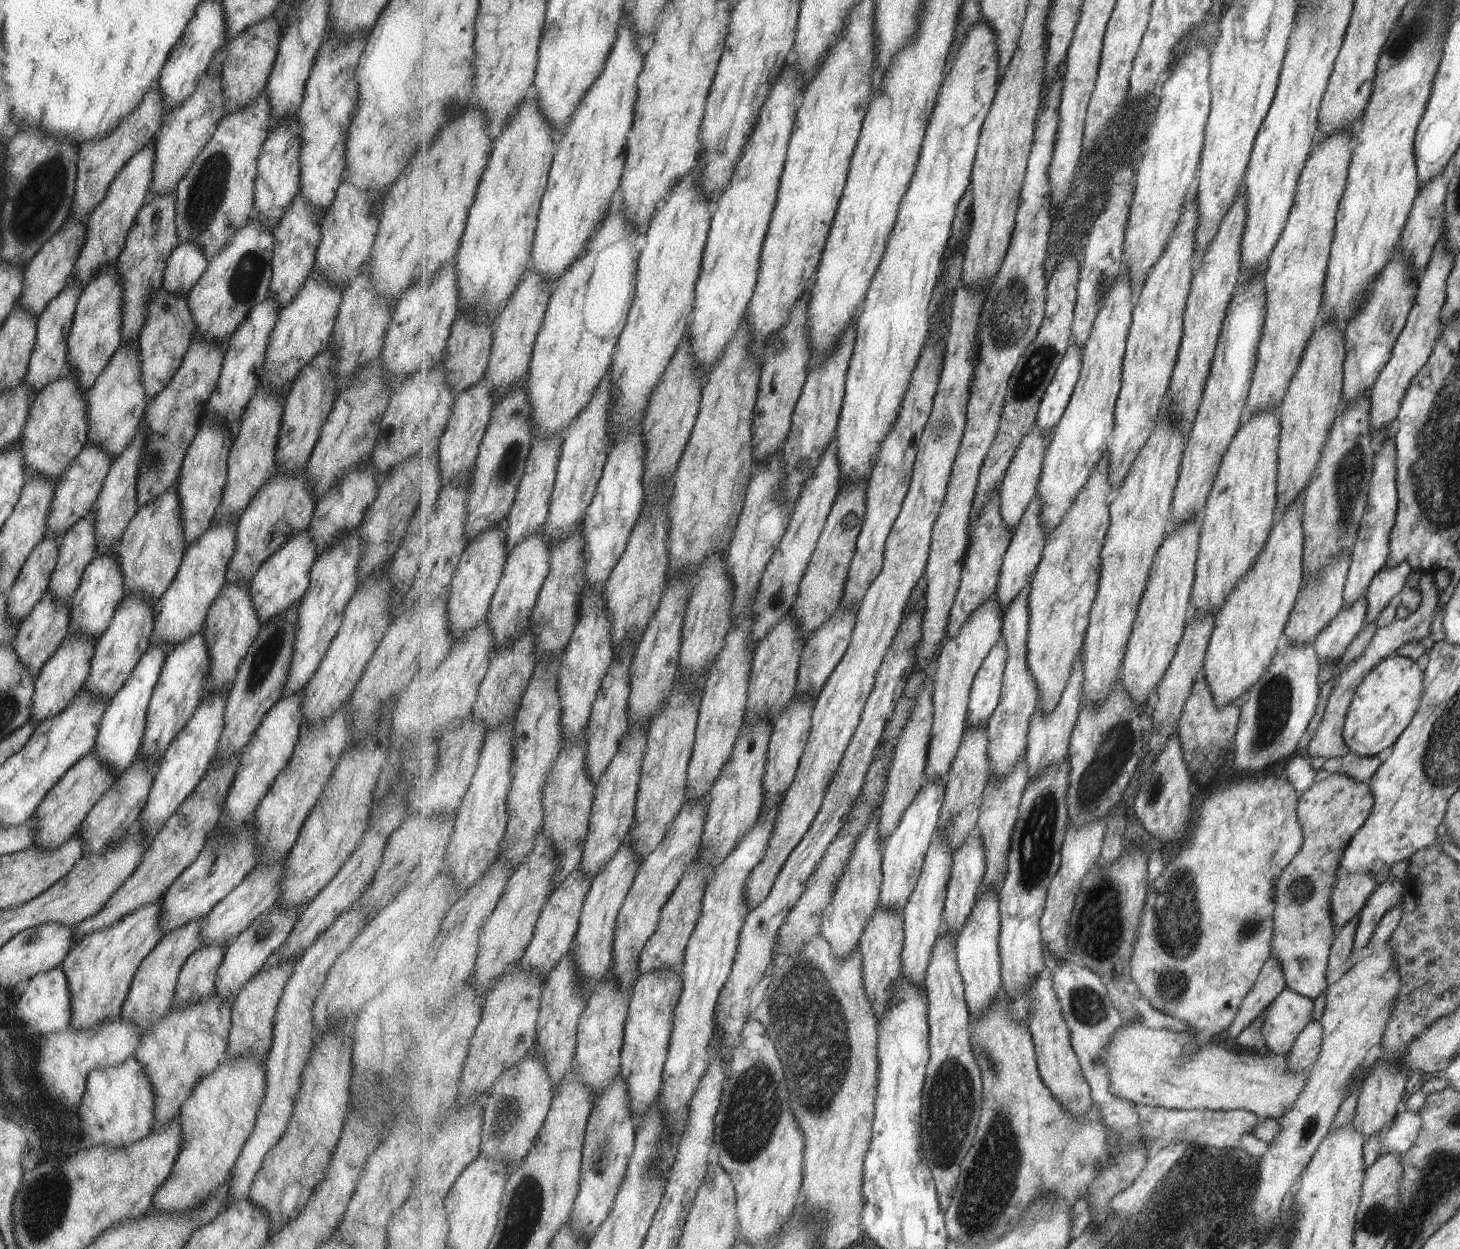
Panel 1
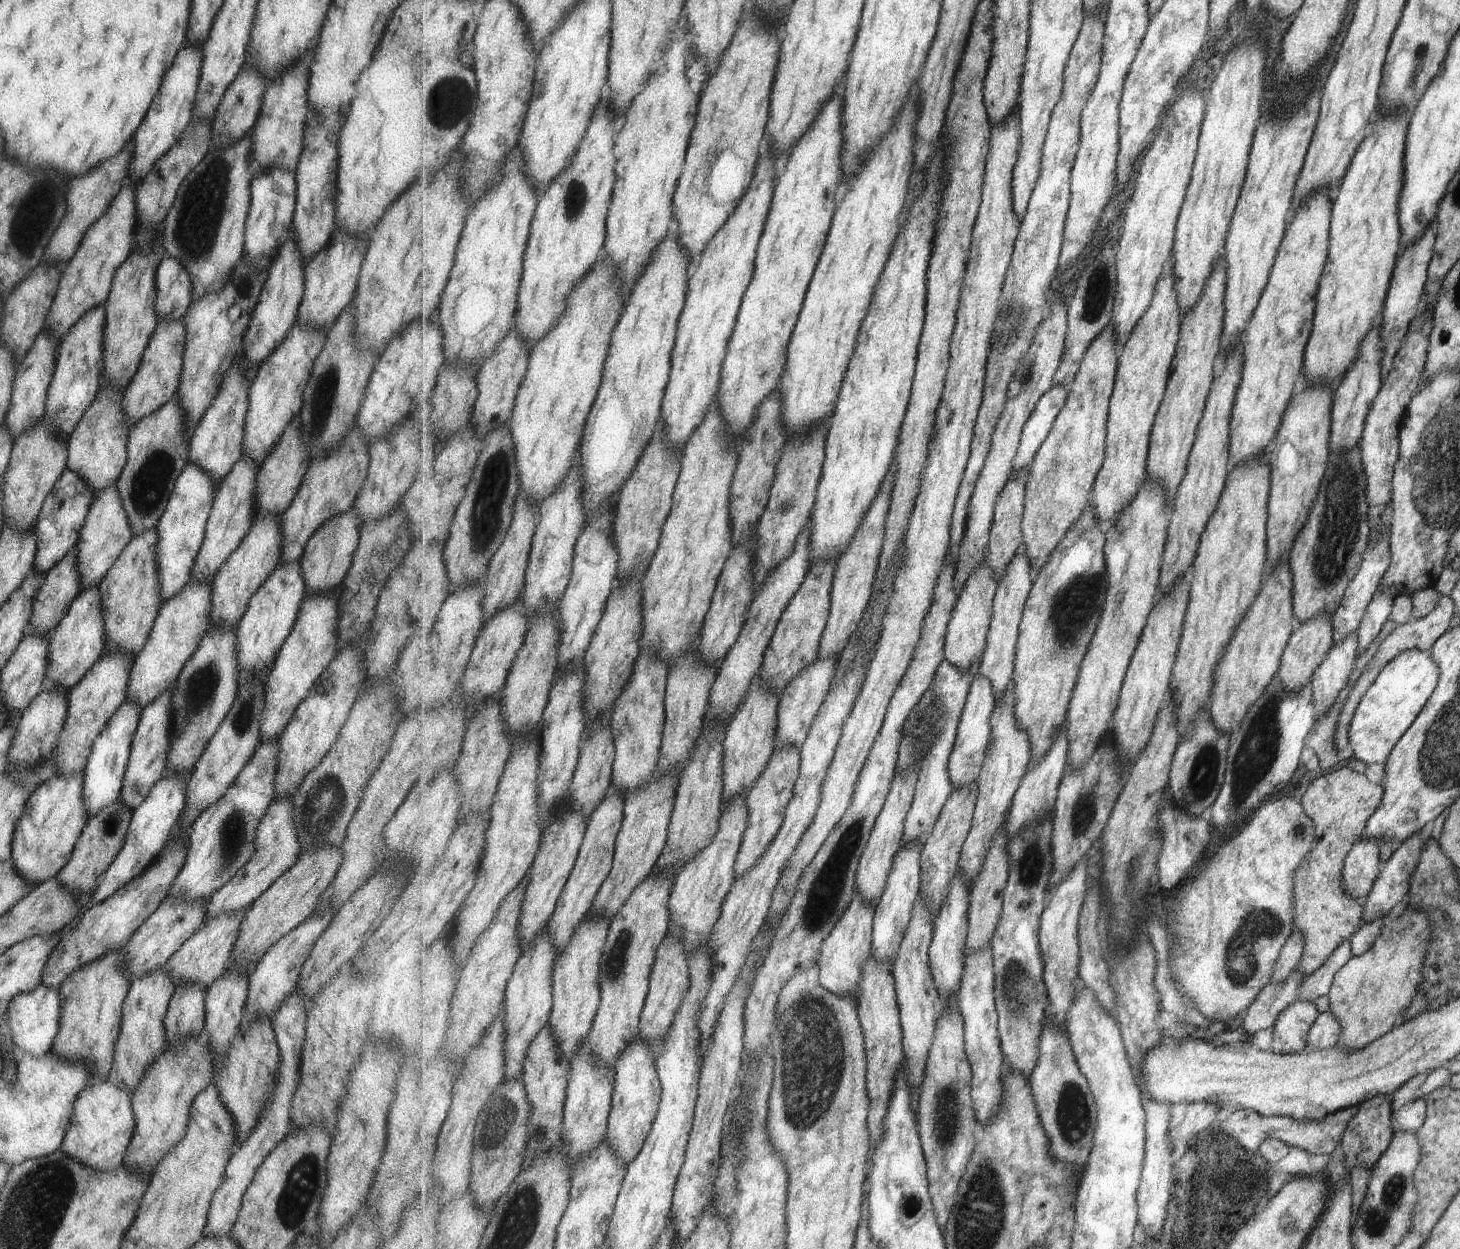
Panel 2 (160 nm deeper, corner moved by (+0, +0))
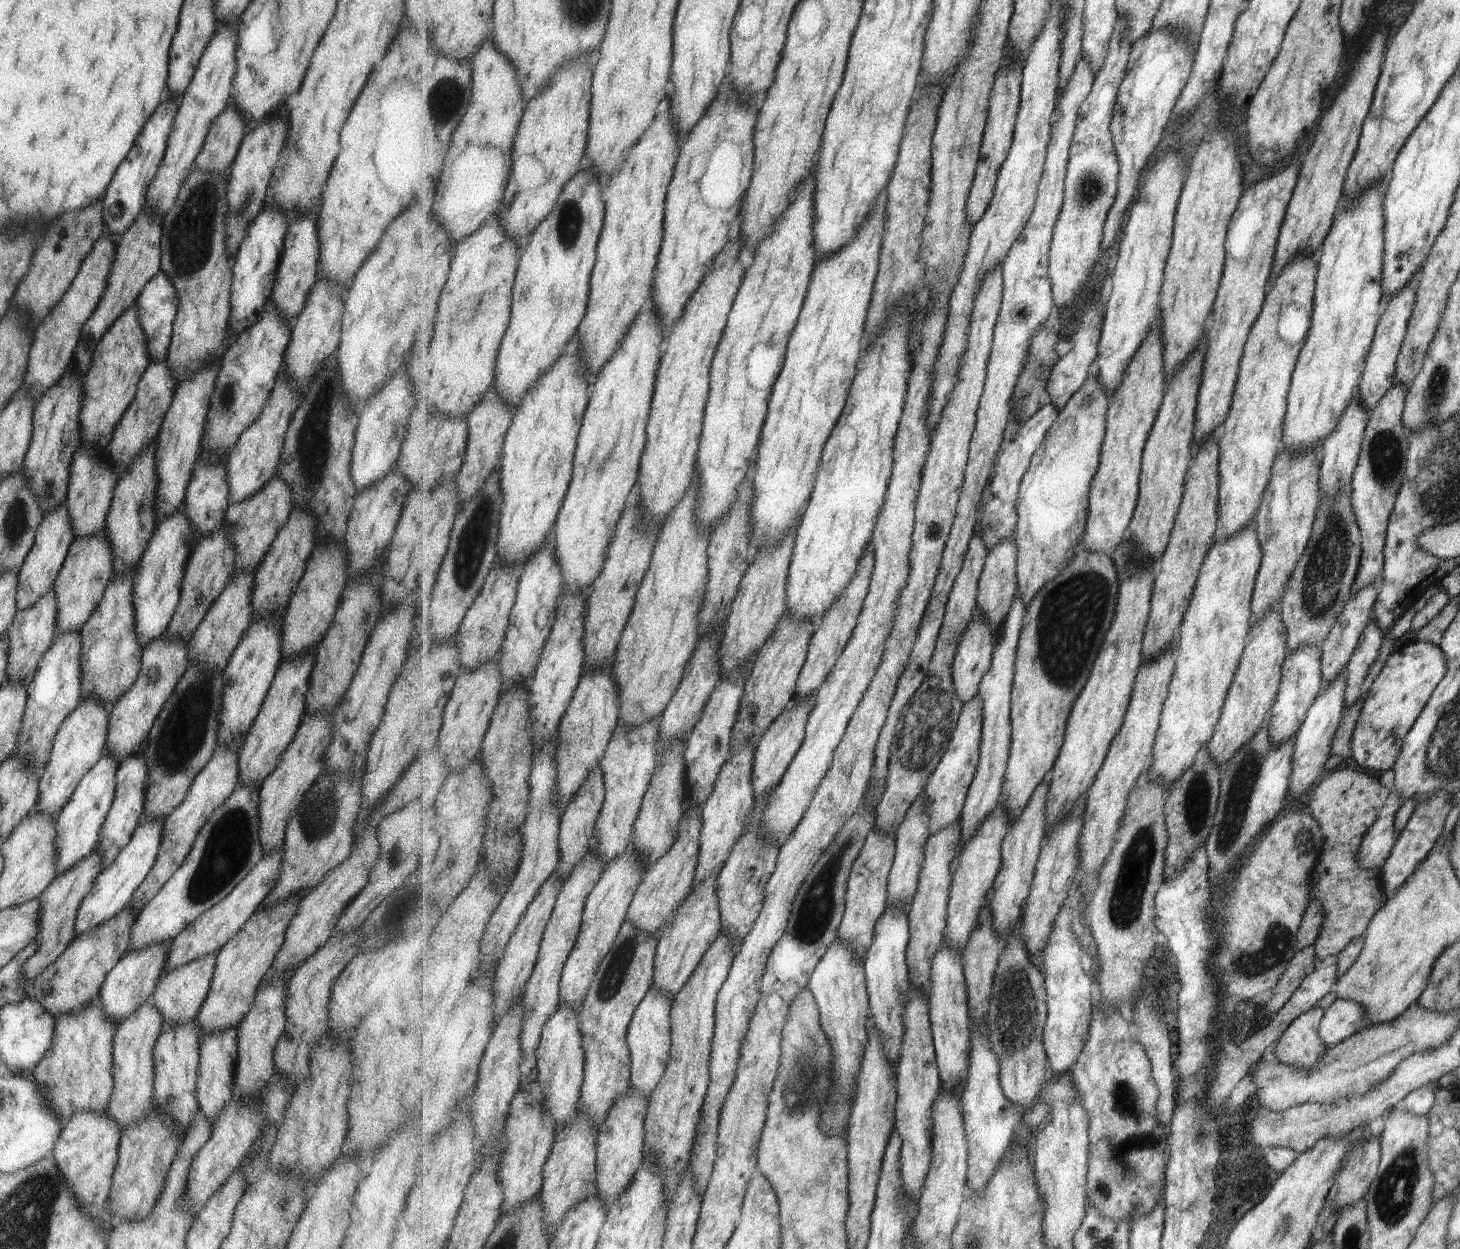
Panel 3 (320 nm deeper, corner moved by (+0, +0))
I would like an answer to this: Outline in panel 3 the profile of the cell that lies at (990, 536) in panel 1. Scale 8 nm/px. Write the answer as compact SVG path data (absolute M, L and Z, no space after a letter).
M977 614L959 643L952 668L957 696L963 703L980 694L980 684L992 667L995 644L988 621Z

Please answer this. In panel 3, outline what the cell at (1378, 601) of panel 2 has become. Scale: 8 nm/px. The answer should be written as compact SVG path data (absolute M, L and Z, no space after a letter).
M1370 618L1346 664L1342 694L1344 706L1354 703L1360 695L1360 686L1377 656L1383 637L1381 631L1374 625L1374 619Z

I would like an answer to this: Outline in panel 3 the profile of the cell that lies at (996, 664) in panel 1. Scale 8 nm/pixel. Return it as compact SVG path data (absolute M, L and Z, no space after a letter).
M980 694L973 700L964 703L960 720L956 731L953 732L948 750L941 759L940 766L932 774L932 778L926 784L924 794L932 803L928 804L931 809L930 834L936 835L943 829L954 825L960 820L964 811L964 804L968 798L968 790L972 786L973 779L980 763L981 743L983 742L984 728L984 700Z

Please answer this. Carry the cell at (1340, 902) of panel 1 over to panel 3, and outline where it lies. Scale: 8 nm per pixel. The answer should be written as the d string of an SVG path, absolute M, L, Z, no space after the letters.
M1393 816L1376 818L1362 836L1358 848L1358 863L1364 869L1373 869L1377 876L1397 835L1393 829Z

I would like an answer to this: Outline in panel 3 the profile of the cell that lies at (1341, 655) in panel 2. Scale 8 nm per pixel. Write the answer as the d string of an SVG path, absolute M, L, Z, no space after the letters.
M1344 674L1336 677L1330 683L1323 684L1323 688L1307 709L1299 730L1294 734L1286 792L1295 800L1325 773L1323 764L1327 762L1327 758L1330 756L1330 744L1344 709L1343 689Z

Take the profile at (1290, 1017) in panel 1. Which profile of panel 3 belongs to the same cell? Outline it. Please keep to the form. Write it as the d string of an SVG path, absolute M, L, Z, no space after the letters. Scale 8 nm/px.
M1315 1006L1289 1023L1274 1047L1279 1063L1305 1071L1322 1059L1326 1046L1317 1034L1322 1014L1323 1011Z

